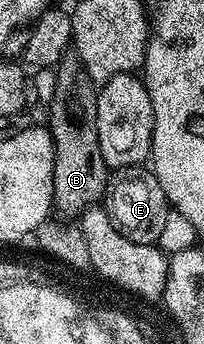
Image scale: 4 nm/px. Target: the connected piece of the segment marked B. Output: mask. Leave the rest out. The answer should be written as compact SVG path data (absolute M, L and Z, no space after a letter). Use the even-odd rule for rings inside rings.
M75 53L65 54L54 68L54 97L47 104L46 126L54 143L54 193L55 210L64 215L79 216L103 196L110 182L110 168L99 152L98 129L95 127L97 84L84 72L84 66Z

